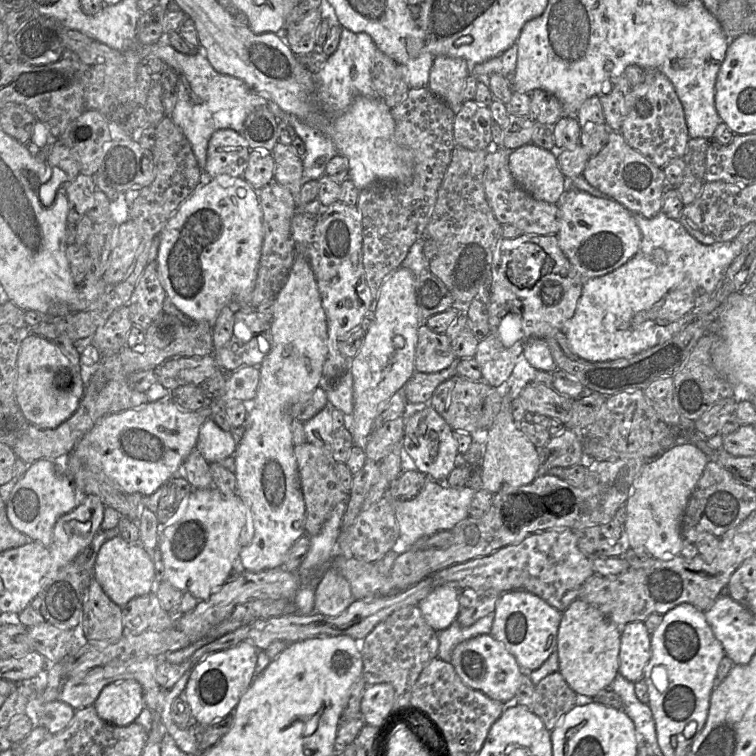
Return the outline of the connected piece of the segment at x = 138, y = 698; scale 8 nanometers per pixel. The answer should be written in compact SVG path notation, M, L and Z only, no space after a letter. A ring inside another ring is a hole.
M134 679L109 684L102 689L94 707L104 721L127 726L135 722L146 707L142 686Z

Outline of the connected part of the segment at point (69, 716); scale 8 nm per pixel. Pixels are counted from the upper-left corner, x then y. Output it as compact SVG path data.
M59 700L34 708L29 701L29 711L25 714L33 720L33 726L43 726L54 735L65 730L72 722L76 710Z

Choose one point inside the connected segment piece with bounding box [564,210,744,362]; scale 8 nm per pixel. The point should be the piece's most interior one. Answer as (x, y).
(646, 301)

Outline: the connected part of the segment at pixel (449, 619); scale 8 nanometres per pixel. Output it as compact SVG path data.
M442 585L433 589L418 607L423 618L435 631L448 628L456 619L460 610L460 590L454 586Z

